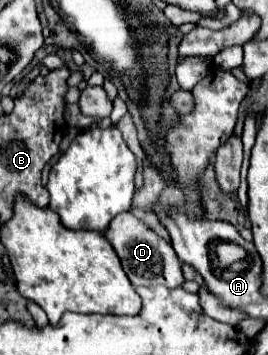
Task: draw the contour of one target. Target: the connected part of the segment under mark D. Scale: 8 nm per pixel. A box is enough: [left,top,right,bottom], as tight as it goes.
[105,213,185,289]

